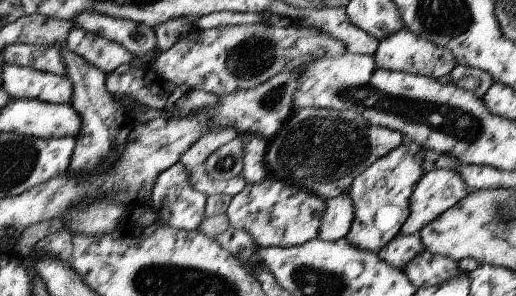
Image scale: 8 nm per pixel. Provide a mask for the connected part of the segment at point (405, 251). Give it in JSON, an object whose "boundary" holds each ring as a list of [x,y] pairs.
{"boundary":[[[397,234],[384,248],[381,248],[376,254],[385,263],[394,268],[404,270],[405,266],[420,253],[423,253],[426,247],[420,240],[419,234],[406,236]]]}

